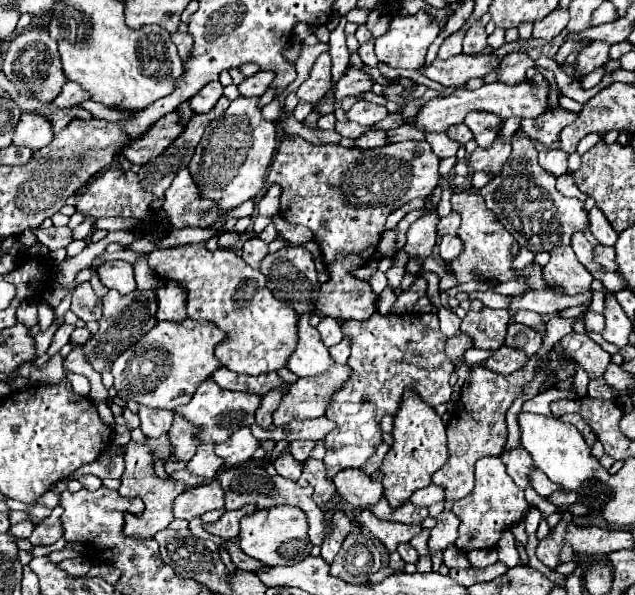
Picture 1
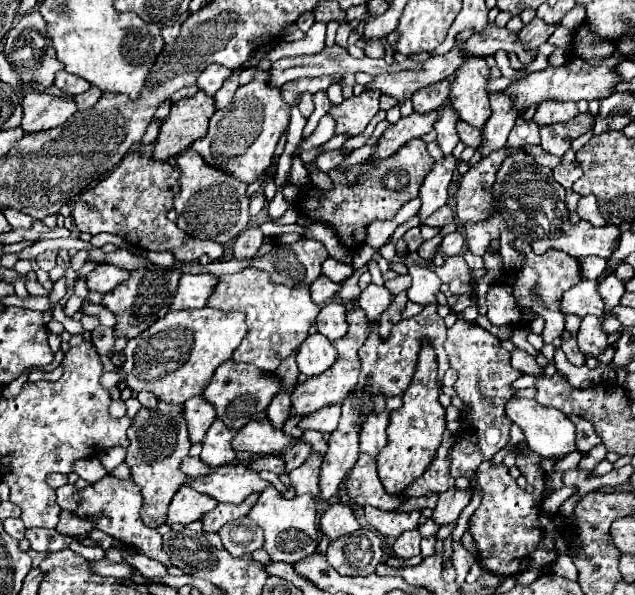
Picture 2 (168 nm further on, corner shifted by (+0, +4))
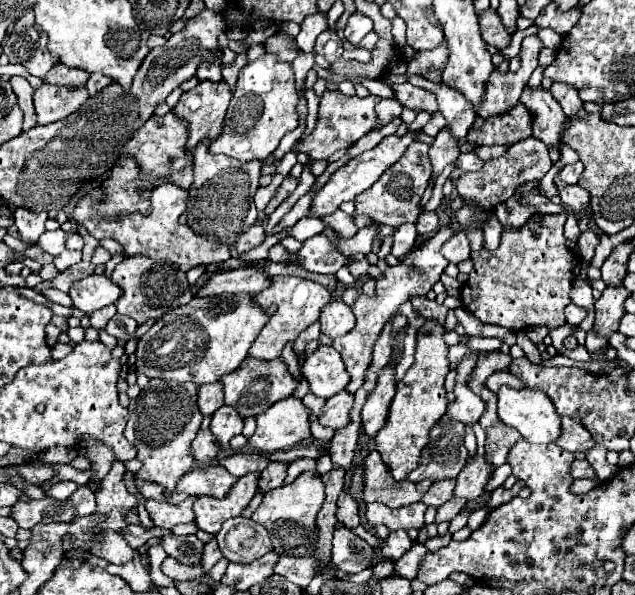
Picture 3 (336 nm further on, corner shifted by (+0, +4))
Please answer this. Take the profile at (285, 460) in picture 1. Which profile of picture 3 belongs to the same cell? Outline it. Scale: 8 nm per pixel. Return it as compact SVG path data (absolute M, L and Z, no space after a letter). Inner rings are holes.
M238 452L238 454L230 454L230 456L220 458L218 464L224 466L232 476L240 478L246 472L262 472L268 466L268 460L264 456L260 456L260 454Z

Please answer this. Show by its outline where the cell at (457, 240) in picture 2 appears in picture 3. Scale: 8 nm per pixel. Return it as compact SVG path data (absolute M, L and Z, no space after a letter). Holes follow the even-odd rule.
M458 232L454 234L444 246L442 246L442 256L452 262L452 264L460 264L464 260L470 258L470 244L468 244L468 238L464 232Z

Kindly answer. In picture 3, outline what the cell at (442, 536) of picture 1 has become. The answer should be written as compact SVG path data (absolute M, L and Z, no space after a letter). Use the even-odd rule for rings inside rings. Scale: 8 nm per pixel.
M478 422L472 428L474 428L474 434L478 438L478 448L476 448L476 454L472 456L472 460L458 474L456 490L454 490L456 498L466 498L466 500L476 500L484 492L484 486L488 484L488 480L494 474L494 466L488 464L484 458L486 434L482 432Z

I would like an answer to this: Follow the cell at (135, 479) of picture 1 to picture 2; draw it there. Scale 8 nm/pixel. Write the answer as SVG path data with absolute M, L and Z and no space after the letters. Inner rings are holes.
M162 404L156 412L142 408L134 420L134 424L128 428L128 456L126 464L132 470L132 480L142 488L144 506L142 506L142 520L150 528L158 528L166 522L166 510L176 494L176 490L186 482L186 476L182 476L178 464L188 456L190 442L188 442L188 430L186 422L182 420L182 406Z

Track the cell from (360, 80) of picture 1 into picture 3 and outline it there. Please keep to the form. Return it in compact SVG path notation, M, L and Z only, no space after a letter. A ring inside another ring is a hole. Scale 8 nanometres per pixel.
M488 8L484 14L478 16L480 18L480 32L486 44L504 50L510 44L510 36L506 32L506 28L502 28L502 22L498 20L496 10Z

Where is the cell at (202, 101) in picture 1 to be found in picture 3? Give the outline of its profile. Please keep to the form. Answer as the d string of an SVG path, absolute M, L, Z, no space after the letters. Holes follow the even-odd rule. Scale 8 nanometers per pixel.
M202 60L202 64L198 66L198 80L218 82L222 78L220 68L222 68L220 60Z

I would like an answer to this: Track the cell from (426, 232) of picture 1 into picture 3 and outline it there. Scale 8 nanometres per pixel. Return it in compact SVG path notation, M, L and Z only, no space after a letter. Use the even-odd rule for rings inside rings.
M442 128L430 146L430 162L434 166L434 176L444 170L444 166L456 162L460 156L460 146L458 140L450 134L448 128Z

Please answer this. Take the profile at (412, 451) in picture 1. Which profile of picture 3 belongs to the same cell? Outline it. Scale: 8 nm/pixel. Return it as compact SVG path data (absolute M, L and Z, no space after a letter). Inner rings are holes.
M432 318L426 320L424 326L418 330L414 362L406 370L404 378L398 380L396 396L390 404L388 420L382 426L382 430L376 434L376 450L382 454L382 458L390 466L394 480L404 480L406 474L418 466L420 452L426 446L426 436L430 428L446 412L448 400L446 400L444 380L446 380L446 374L450 372L450 364L448 364L448 346L442 338L444 334L446 334L446 328Z

